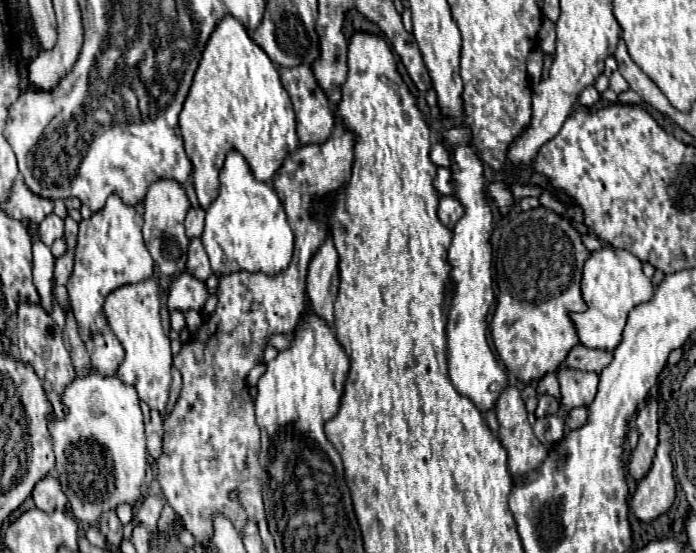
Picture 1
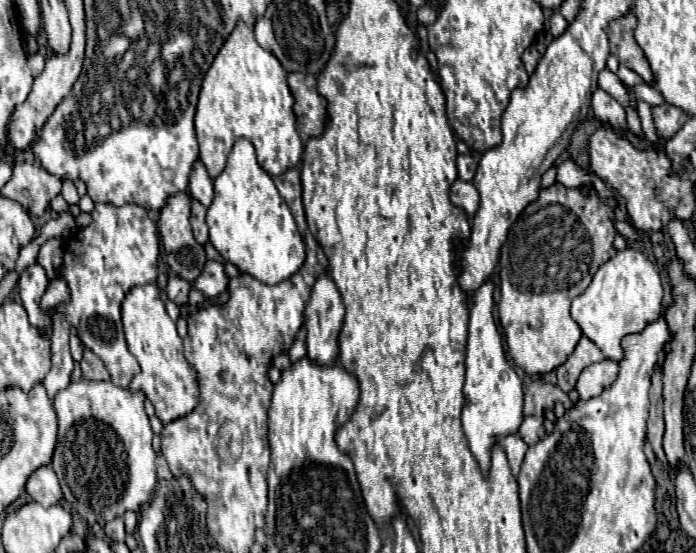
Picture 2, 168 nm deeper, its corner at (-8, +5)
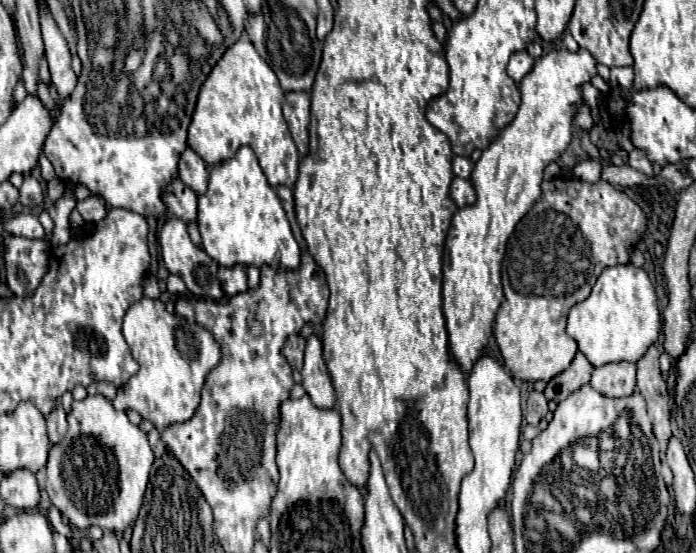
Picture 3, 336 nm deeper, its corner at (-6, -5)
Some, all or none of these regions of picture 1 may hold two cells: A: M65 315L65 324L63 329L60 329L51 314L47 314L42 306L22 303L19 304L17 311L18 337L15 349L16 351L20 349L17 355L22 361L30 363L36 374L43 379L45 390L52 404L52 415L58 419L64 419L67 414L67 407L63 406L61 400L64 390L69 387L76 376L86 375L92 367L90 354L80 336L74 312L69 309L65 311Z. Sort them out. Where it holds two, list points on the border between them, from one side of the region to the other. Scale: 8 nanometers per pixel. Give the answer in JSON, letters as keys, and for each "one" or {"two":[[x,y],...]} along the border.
{"A":{"two":[[63,329],[62,341],[69,352],[70,360],[77,375]]}}

